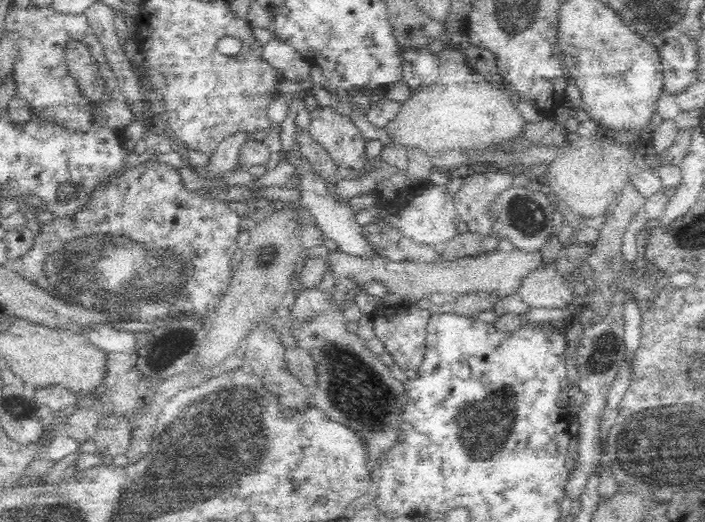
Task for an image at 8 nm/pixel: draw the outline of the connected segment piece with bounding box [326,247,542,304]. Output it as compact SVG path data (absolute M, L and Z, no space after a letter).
M504 247L501 250L485 253L477 257L466 257L458 259L448 259L446 258L442 262L419 262L415 264L413 261L406 260L403 262L394 262L389 259L381 258L358 258L356 256L350 256L344 254L342 251L330 253L326 260L332 265L334 270L334 275L354 275L356 279L360 279L360 284L364 284L367 280L378 279L384 281L390 291L400 294L400 296L406 296L409 300L409 304L412 302L416 303L422 297L426 297L431 293L438 292L448 296L449 298L459 295L465 292L476 292L476 291L486 291L495 292L499 299L510 301L514 295L515 288L519 285L520 279L532 269L536 267L540 268L542 264L541 258L542 252L522 252L517 248L507 248Z

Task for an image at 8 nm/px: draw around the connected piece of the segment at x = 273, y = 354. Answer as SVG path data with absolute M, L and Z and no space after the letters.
M254 330L250 334L250 352L246 356L248 364L254 368L256 376L262 380L262 386L266 390L270 390L276 398L276 406L280 412L288 412L288 410L296 412L304 412L311 406L310 394L308 393L308 386L304 383L294 379L293 376L285 371L283 361L283 346L279 345L278 332L272 330L272 334L268 330Z

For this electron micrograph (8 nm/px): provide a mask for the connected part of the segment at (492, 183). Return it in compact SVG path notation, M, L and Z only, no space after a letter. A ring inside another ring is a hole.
M504 170L502 173L486 171L482 173L474 173L463 179L459 191L454 194L453 197L456 209L458 209L458 215L460 215L462 221L468 224L470 230L479 233L490 233L492 236L496 237L495 232L491 232L491 220L487 215L487 206L494 200L494 197L497 194L510 188L513 180L514 176L505 173Z

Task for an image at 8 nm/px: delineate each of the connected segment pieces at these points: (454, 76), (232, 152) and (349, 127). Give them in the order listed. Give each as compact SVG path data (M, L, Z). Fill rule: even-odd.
M452 44L438 53L440 72L437 81L413 90L411 98L400 105L400 114L386 128L395 144L442 150L521 138L528 118L514 104L510 90L496 88L488 76L474 70L460 45Z
M240 131L236 134L228 135L211 154L209 164L202 169L208 176L210 172L217 174L218 171L232 170L240 166L240 154L243 146L254 137L254 131Z
M331 105L320 107L311 114L310 133L331 154L337 166L356 172L368 170L371 166L366 152L369 140L349 117L340 115Z

